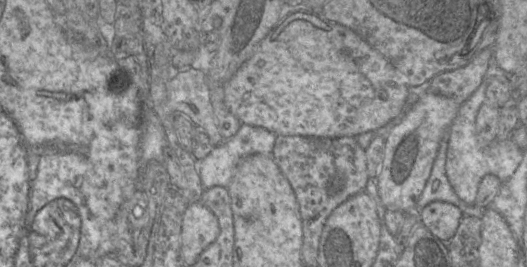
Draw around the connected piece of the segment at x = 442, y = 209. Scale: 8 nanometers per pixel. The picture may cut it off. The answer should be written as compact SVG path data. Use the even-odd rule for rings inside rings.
M433 201L421 210L421 222L443 242L452 239L463 216L458 206L444 201Z

